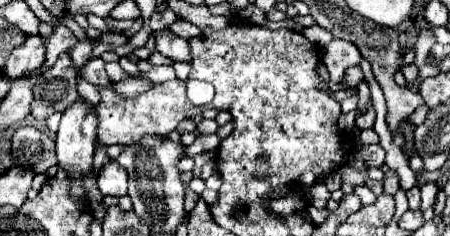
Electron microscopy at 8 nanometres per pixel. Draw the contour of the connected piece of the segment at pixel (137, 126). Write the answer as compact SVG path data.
M172 80L164 84L156 84L152 90L144 92L142 96L134 100L124 100L120 98L112 88L100 88L102 102L96 106L98 114L98 142L104 146L110 144L136 144L142 140L144 134L158 134L158 136L168 136L184 118L194 118L198 112L204 108L194 106L188 96L186 96L186 80Z

